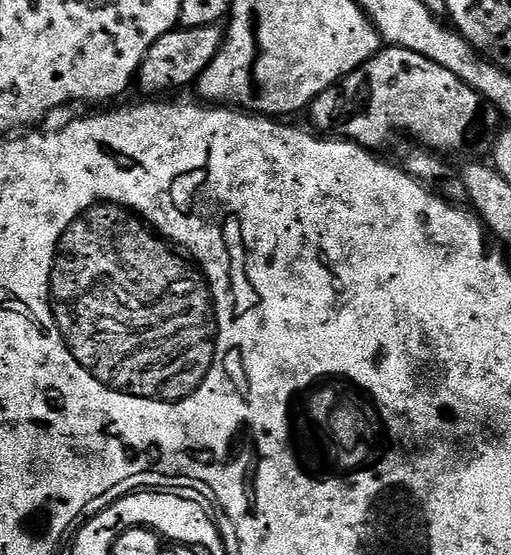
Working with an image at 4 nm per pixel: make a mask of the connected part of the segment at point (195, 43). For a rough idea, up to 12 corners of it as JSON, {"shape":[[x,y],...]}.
{"shape":[[220,24],[175,27],[140,63],[145,97],[195,85],[224,41]]}

